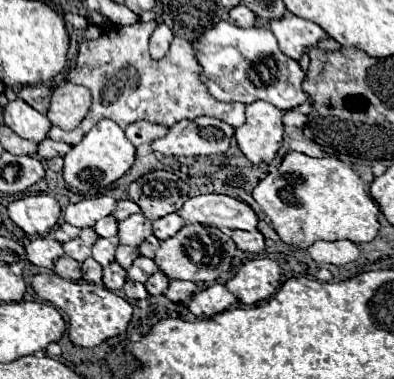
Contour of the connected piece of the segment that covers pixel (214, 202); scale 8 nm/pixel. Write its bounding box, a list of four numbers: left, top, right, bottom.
[177,194,257,230]

